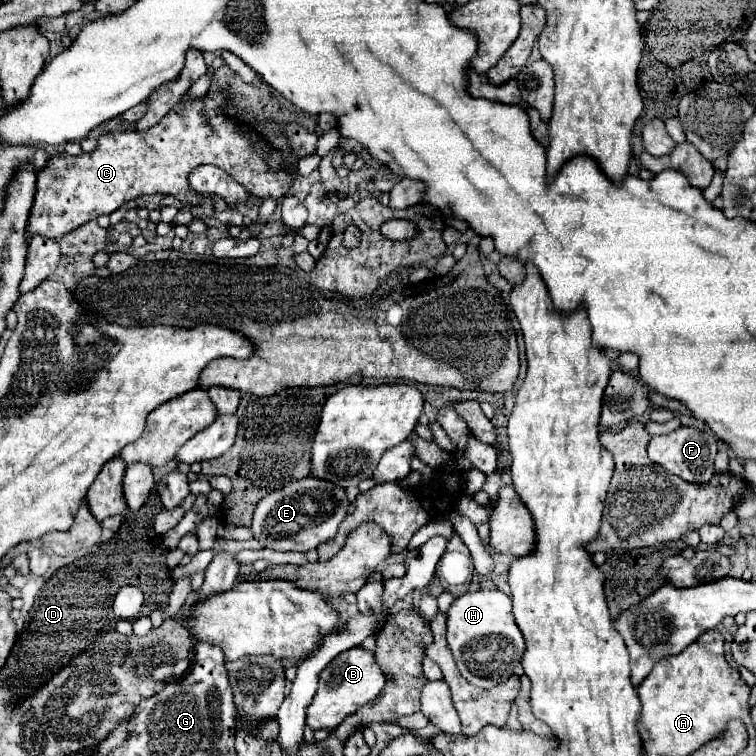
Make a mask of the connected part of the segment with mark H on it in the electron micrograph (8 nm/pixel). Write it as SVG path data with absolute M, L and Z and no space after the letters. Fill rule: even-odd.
M477 590L455 598L447 610L447 644L461 676L469 684L491 688L511 678L525 646L523 634L519 634L513 620L511 598L501 590Z

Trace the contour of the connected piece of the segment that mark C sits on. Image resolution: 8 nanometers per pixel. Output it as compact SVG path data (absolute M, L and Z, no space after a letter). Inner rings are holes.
M209 92L203 98L197 100L189 100L183 104L175 104L173 110L169 110L169 114L155 124L153 128L145 130L145 132L137 132L137 130L117 130L117 132L107 132L99 136L99 144L93 152L85 154L81 152L79 156L69 156L65 152L55 154L49 158L49 162L45 164L45 168L41 172L37 172L37 194L35 194L35 202L33 202L33 214L29 216L29 228L27 228L27 236L45 236L45 238L59 238L63 234L73 232L77 226L99 218L101 214L111 214L113 210L121 208L123 204L127 204L129 200L141 196L141 194L171 194L181 202L187 202L191 206L199 206L202 197L187 184L189 174L203 164L213 164L221 170L225 170L229 176L233 176L251 196L255 198L275 198L281 200L289 194L291 188L291 176L289 176L289 168L287 164L283 164L283 168L275 170L271 166L267 166L267 160L263 156L259 156L253 148L251 148L251 140L249 140L249 130L253 130L247 120L241 118L233 118L229 114L225 114L225 92Z

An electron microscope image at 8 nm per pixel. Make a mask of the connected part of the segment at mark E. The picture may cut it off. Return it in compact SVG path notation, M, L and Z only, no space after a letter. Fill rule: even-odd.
M305 478L269 492L253 512L251 534L263 548L277 552L307 552L331 540L347 514L347 494L319 478Z

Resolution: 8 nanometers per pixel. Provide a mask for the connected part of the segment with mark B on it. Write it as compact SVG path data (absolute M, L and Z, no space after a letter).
M357 646L343 654L339 654L335 660L331 660L331 666L323 670L323 678L319 678L319 690L313 698L313 704L307 708L307 724L317 728L333 730L337 724L341 724L349 714L359 710L363 704L377 698L377 694L385 686L385 672L379 668L377 658L373 652Z

